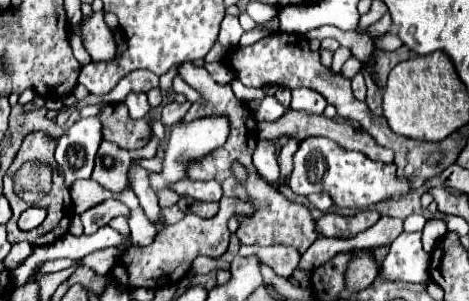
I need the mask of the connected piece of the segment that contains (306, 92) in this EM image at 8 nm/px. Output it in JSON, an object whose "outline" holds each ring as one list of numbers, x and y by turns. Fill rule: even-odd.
{"outline":[[294,89,292,91,292,101,290,101,290,109,296,111,310,111,314,115,320,115,326,107,326,99,310,89]]}

